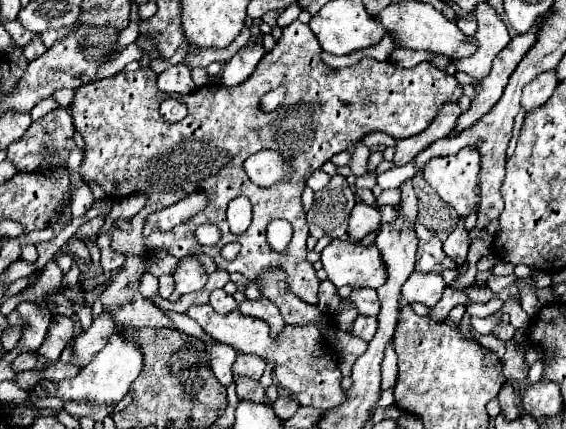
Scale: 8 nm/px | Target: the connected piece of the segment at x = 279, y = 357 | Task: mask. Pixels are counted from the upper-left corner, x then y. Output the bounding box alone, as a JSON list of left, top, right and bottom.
[188,305,346,411]

